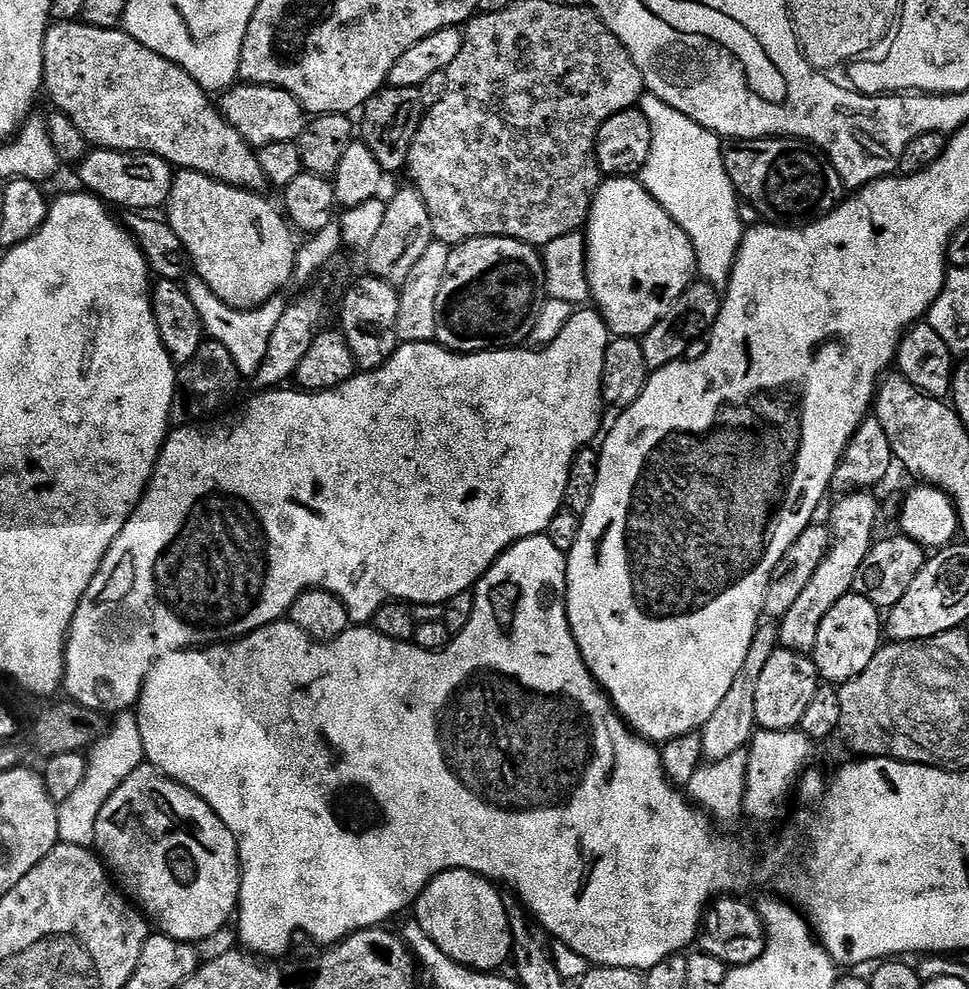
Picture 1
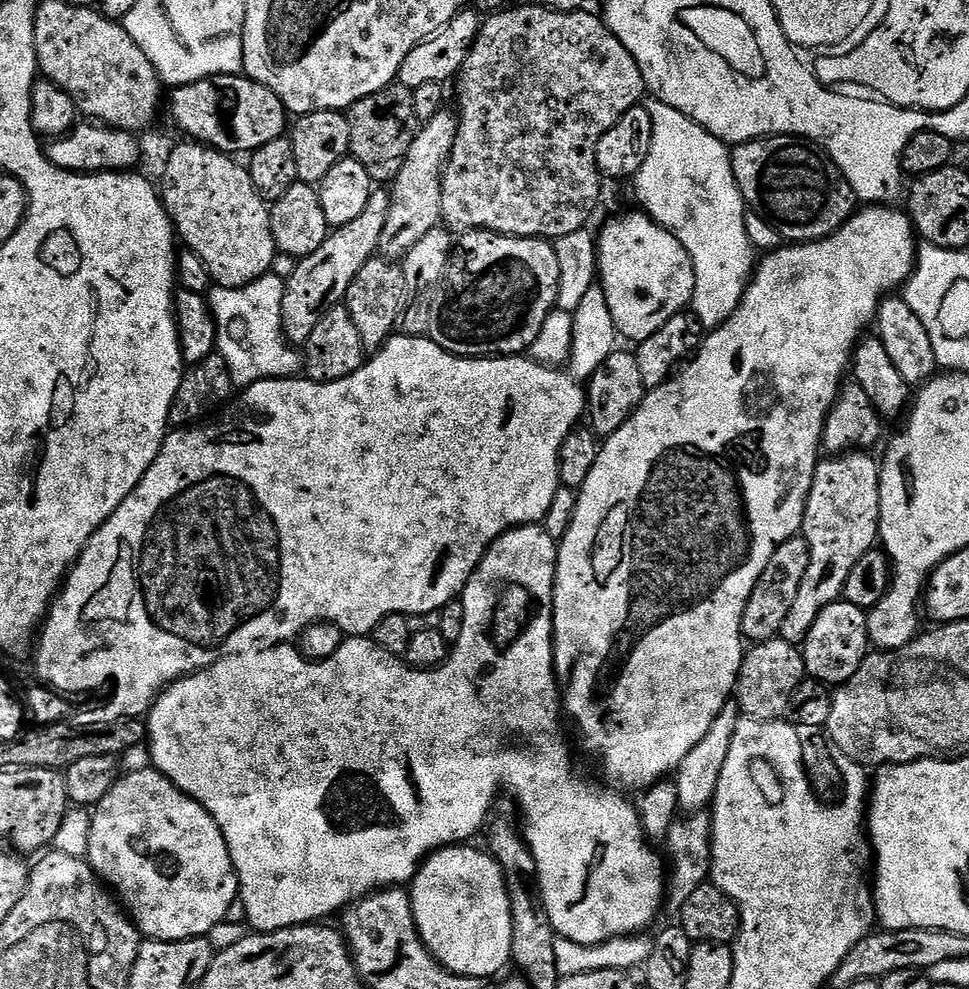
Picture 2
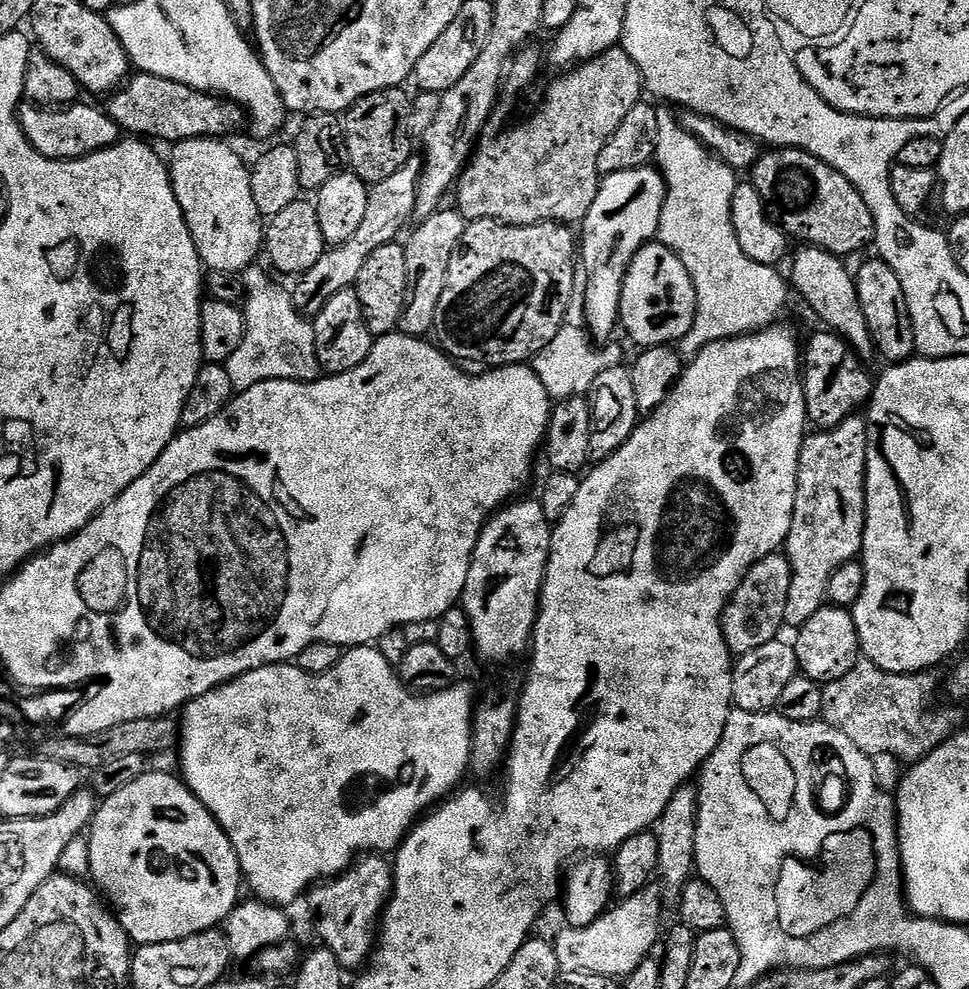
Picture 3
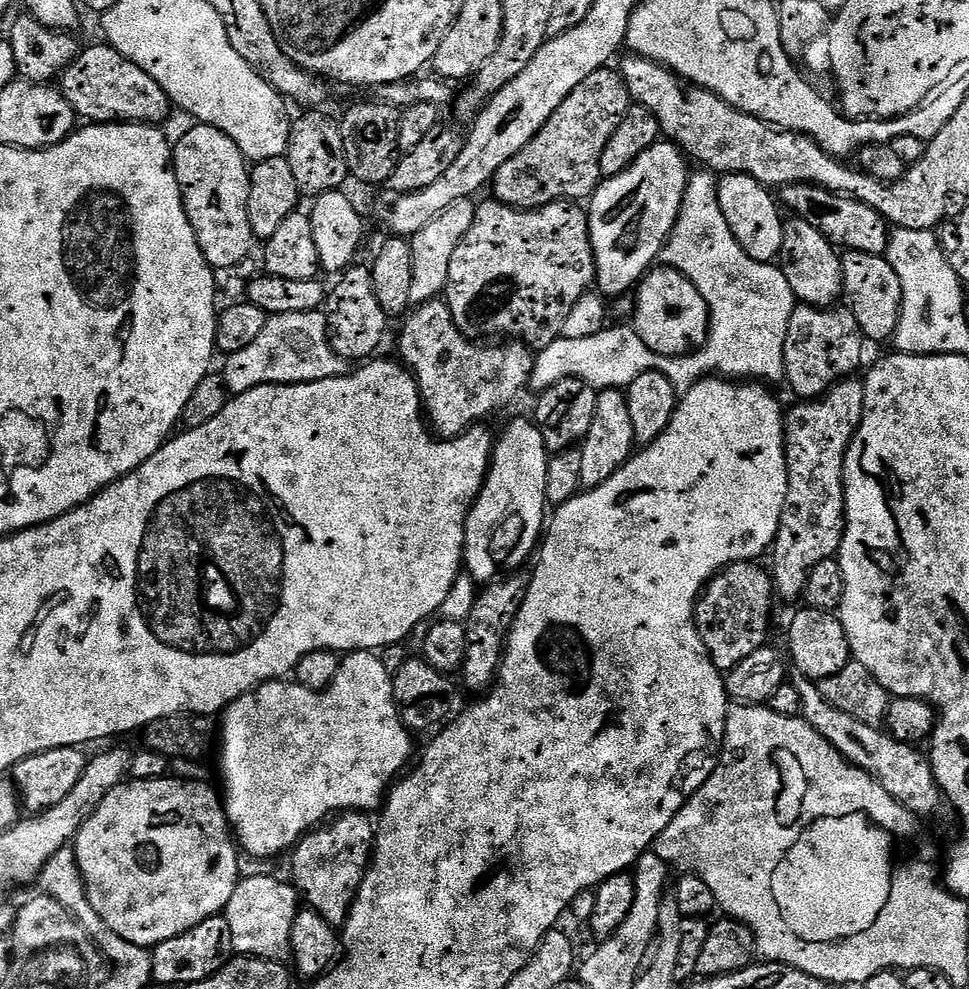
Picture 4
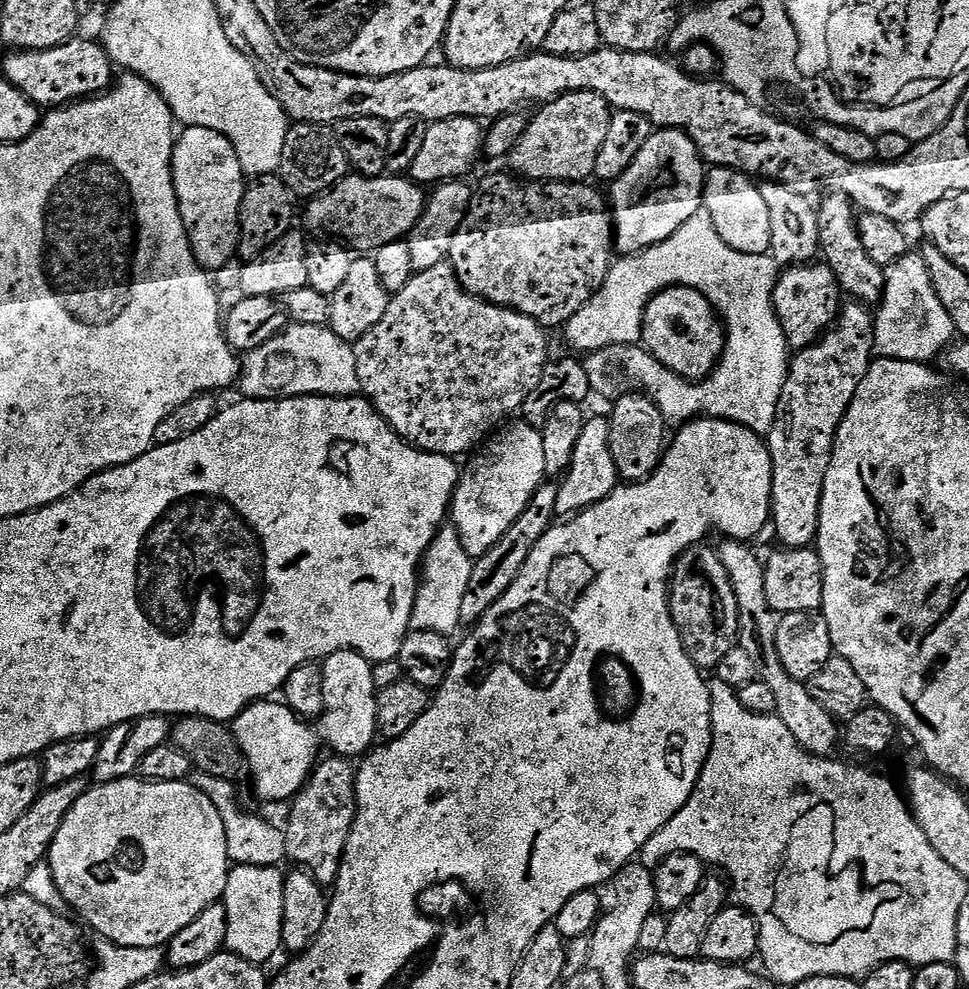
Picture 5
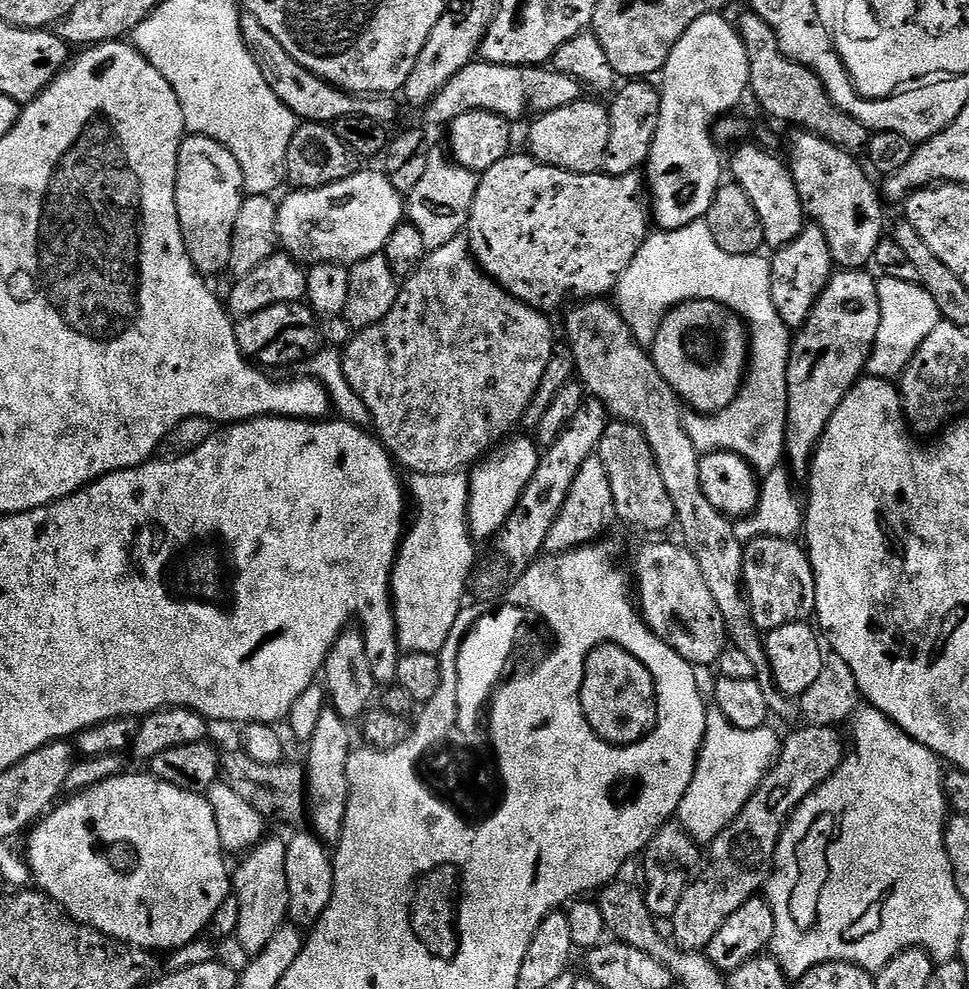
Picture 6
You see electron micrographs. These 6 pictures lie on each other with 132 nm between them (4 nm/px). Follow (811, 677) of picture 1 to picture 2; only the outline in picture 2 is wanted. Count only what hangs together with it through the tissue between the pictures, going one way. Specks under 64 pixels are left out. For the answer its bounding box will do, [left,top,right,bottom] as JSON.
[734,638,805,720]

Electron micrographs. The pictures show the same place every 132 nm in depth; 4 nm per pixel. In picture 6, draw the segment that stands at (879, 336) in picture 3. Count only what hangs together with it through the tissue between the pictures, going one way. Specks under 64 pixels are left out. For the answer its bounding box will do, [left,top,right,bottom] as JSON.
[790,130,886,270]

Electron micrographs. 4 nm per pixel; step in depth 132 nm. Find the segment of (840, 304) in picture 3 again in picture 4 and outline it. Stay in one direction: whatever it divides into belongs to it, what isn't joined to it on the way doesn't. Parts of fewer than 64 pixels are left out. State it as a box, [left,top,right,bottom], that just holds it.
[778,218,844,308]

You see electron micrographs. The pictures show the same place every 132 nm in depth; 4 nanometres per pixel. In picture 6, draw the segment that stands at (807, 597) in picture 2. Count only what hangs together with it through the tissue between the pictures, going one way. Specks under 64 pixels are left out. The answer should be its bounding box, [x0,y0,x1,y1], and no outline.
[784,268,880,477]

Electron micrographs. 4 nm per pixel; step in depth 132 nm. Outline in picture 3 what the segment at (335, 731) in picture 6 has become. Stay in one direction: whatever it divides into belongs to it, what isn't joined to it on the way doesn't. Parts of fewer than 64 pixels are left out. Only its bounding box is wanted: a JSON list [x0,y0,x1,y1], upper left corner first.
[307,854,393,970]

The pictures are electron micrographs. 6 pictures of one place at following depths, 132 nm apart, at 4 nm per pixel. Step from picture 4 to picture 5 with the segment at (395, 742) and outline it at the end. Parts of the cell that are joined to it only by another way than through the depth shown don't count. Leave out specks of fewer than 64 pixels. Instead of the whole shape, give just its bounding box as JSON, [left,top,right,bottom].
[234,650,378,801]

